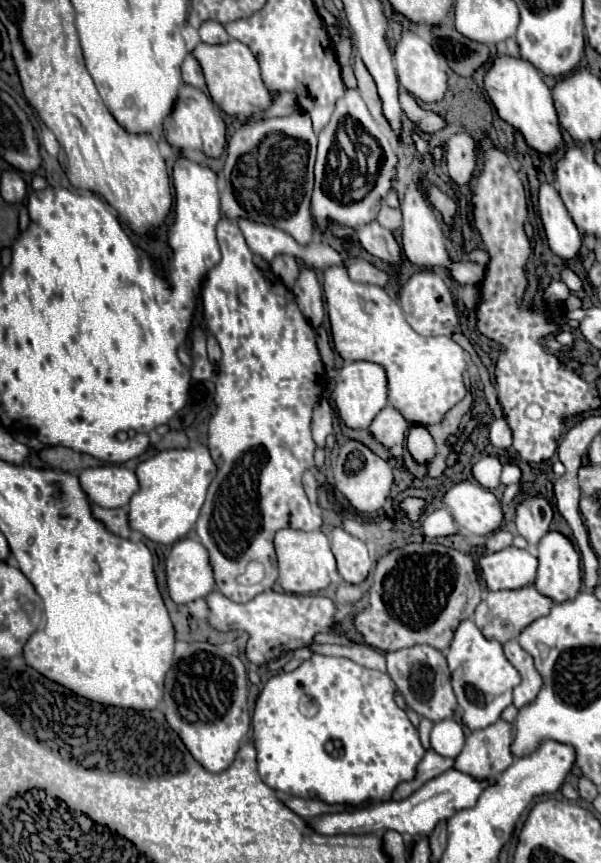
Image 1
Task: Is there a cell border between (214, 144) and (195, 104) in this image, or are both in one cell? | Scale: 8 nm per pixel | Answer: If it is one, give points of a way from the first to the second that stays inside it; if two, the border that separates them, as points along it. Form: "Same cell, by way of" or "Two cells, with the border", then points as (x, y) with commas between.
Same cell, by way of (215, 131)

